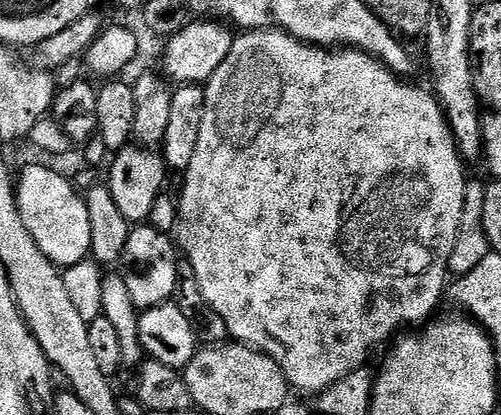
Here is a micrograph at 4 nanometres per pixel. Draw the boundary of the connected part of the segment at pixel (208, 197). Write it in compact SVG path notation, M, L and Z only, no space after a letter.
M250 30L235 39L228 58L220 62L220 70L216 70L204 85L204 122L200 126L200 142L196 142L192 166L188 166L184 174L186 185L178 200L176 240L185 263L190 264L196 274L206 305L224 318L224 326L228 326L237 343L272 356L295 393L317 394L357 368L367 367L371 363L370 355L377 348L385 349L403 330L425 325L439 311L442 296L444 300L449 258L464 213L467 165L458 153L438 97L433 91L426 89L425 92L410 83L414 82L404 82L403 77L366 52L317 48L286 32Z

